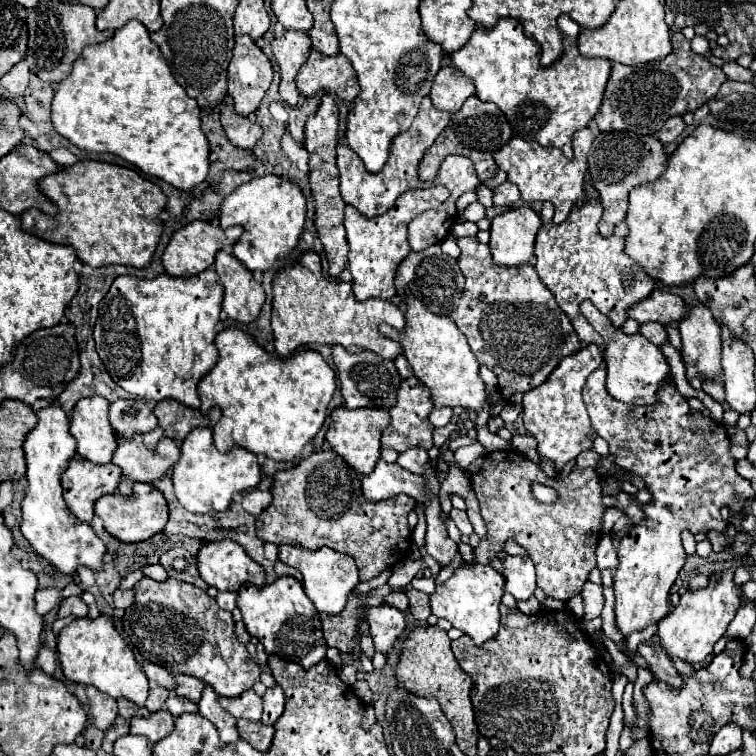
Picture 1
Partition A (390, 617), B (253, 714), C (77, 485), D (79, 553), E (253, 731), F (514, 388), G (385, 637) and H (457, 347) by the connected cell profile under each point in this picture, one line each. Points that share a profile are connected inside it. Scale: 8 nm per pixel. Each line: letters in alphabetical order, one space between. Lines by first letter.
A G
B
C
D
E
F
H

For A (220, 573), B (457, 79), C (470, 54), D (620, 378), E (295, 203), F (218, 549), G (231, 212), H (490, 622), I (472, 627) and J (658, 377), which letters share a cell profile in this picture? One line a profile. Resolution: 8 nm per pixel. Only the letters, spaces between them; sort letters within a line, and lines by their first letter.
A F
B
C
D J
E G
H I

